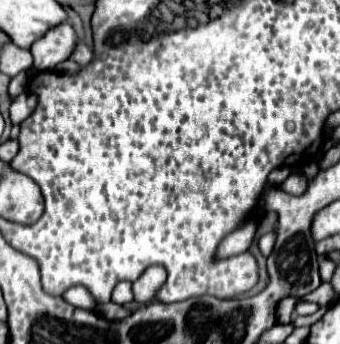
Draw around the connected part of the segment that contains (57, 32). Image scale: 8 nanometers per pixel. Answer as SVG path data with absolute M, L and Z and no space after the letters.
M61 23L57 27L51 27L33 47L29 49L33 56L33 69L39 71L51 71L57 67L57 63L63 63L69 59L75 47L75 31L69 23Z

